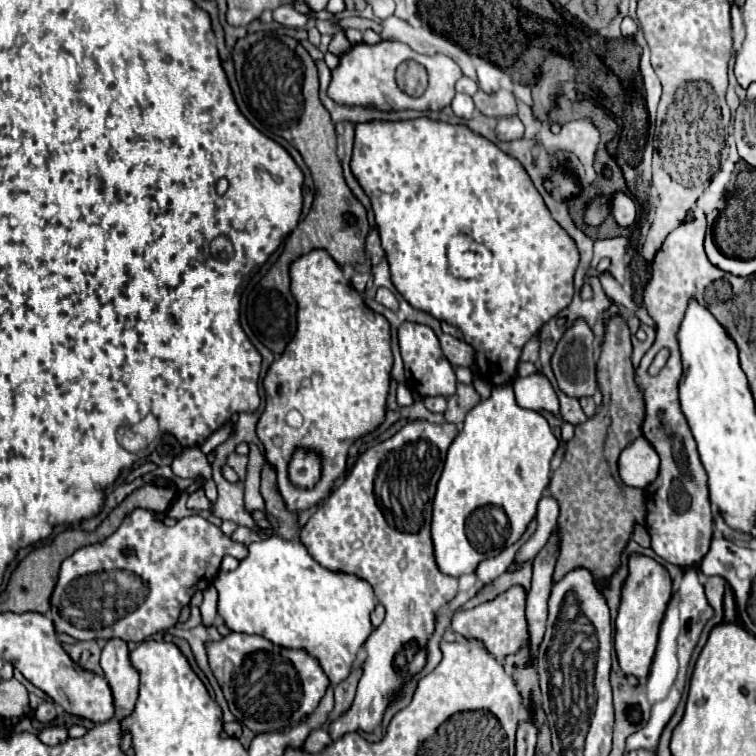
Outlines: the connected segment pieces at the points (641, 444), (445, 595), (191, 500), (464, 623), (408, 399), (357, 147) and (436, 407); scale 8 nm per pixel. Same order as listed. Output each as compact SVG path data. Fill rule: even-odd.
M640 437L620 453L618 473L628 487L644 489L648 483L652 483L652 479L656 479L658 463L660 459L654 447L644 437Z
M410 421L394 437L366 449L354 463L344 483L336 487L334 493L330 493L330 497L316 509L316 513L300 531L302 545L322 567L354 573L366 579L372 585L378 601L386 607L386 619L370 633L364 643L366 657L362 661L362 677L358 681L354 701L328 727L328 733L334 741L348 731L372 733L376 727L382 725L382 717L388 705L396 697L402 697L402 687L426 665L426 643L434 633L438 613L458 593L458 579L444 575L438 569L430 537L432 499L436 493L436 483L444 469L448 447L452 445L456 435L458 431L454 423L436 425L428 421Z
M198 489L198 491L194 491L190 497L188 497L188 509L194 509L194 511L214 511L214 505L212 505L212 501L208 501L206 499L206 495L204 495L204 491L202 489Z
M512 585L508 591L500 593L492 601L486 601L474 609L458 611L452 617L452 629L466 639L480 641L496 659L516 653L522 645L528 645L528 621L524 615L526 609L526 589L522 585Z
M399 383L396 391L399 407L409 406L414 402L411 389L405 383Z
M418 117L418 119L408 119L408 121L398 119L398 121L356 123L354 125L354 151L352 151L350 169L352 169L352 175L356 177L356 181L360 183L360 187L364 189L364 193L370 197L372 211L374 211L374 221L376 221L376 227L378 227L378 233L380 233L382 249L386 251L386 259L390 263L390 275L392 275L392 283L394 283L396 291L414 309L426 311L426 313L434 315L438 321L446 321L446 323L450 323L450 325L454 325L462 331L464 341L474 349L474 367L476 367L474 371L478 373L480 379L488 381L492 387L512 383L516 379L516 369L518 369L522 347L540 331L540 327L544 323L548 323L552 317L556 317L572 301L572 295L574 295L572 279L574 279L574 271L576 271L576 263L578 263L576 245L572 243L568 233L550 217L550 211L546 209L540 193L532 185L524 167L514 157L500 151L492 141L488 141L482 135L476 135L474 131L470 131L466 125L452 125L452 123L430 119L430 117ZM456 233L466 233L470 239L480 239L492 251L494 259L492 259L490 271L486 275L482 275L478 279L462 279L462 277L450 275L446 249L448 249L450 239Z
M426 397L424 399L424 405L434 411L434 413L444 413L446 411L446 397Z

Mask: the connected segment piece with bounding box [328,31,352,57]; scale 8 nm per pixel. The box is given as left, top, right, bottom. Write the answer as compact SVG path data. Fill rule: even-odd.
M338 31L334 37L332 37L332 41L330 41L330 47L328 47L328 51L330 53L334 53L334 55L344 55L348 49L350 49L352 45L348 43L348 39L346 39L346 35L344 35L344 31Z

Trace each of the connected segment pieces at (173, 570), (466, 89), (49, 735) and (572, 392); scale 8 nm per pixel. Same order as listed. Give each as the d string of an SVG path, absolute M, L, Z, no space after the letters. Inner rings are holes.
M136 509L132 511L132 515L128 515L128 519L124 519L116 533L104 539L104 543L82 547L74 555L64 559L60 579L52 593L52 619L56 631L68 633L78 641L118 637L126 643L140 643L154 633L162 633L174 627L182 607L190 603L192 595L208 587L208 561L222 561L224 555L232 555L242 561L248 555L248 547L224 535L220 527L212 525L200 515L190 515L186 519L180 519L176 525L166 527L162 521L154 519L150 511Z
M460 77L458 81L456 81L456 91L458 93L468 93L468 95L474 95L476 91L478 91L478 85L476 85L476 81L472 81L470 77Z
M46 727L44 731L40 731L38 739L46 745L58 745L64 743L68 739L68 729L66 727Z
M576 319L572 327L568 327L562 335L562 339L558 341L554 355L550 359L554 377L558 381L558 387L562 393L566 393L568 397L580 399L584 395L594 395L596 393L596 361L594 361L594 333L588 327L588 323L584 319Z

